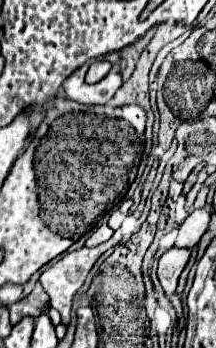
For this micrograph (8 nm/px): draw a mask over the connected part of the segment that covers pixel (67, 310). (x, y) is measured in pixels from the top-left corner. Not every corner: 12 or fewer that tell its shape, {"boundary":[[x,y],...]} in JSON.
{"boundary":[[121,231],[91,249],[61,255],[39,281],[65,325],[93,263]]}

